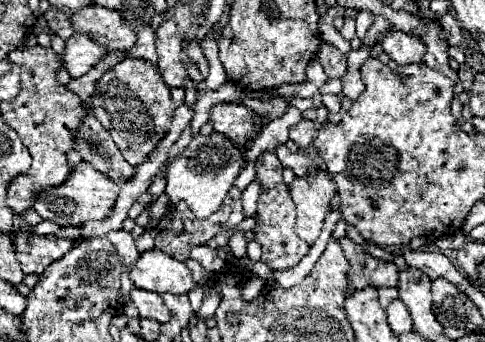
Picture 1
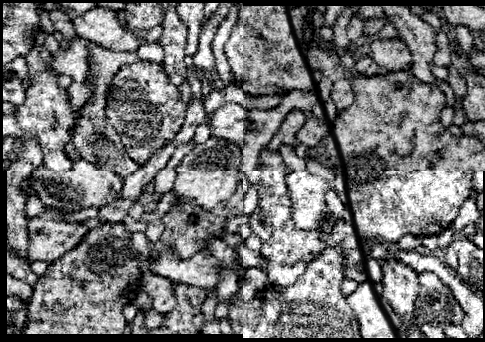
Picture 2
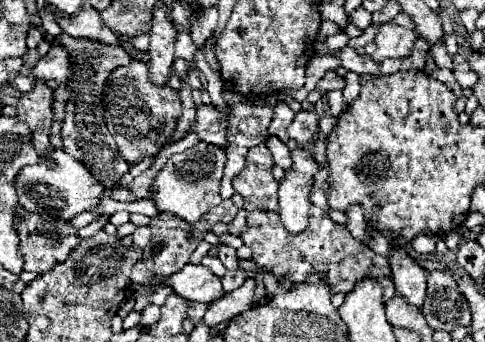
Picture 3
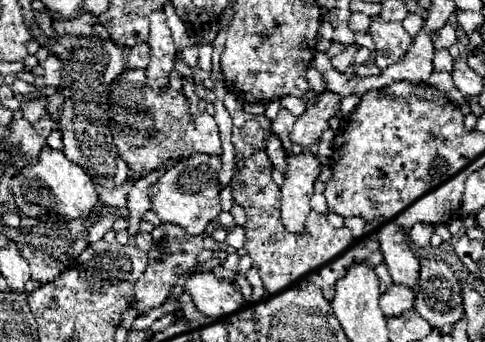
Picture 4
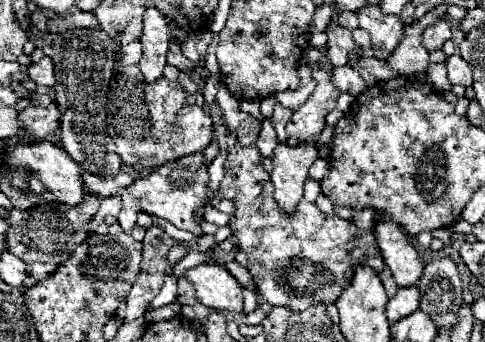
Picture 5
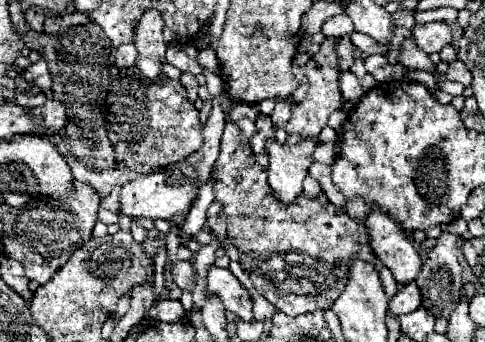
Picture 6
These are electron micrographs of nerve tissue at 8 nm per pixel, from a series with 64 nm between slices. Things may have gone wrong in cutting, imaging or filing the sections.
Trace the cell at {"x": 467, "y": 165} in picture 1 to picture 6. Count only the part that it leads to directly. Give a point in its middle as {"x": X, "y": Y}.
{"x": 406, "y": 154}

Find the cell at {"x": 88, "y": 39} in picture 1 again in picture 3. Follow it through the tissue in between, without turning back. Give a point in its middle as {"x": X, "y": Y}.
{"x": 55, "y": 67}

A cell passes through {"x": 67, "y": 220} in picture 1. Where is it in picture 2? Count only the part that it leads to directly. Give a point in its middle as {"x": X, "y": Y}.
{"x": 90, "y": 183}

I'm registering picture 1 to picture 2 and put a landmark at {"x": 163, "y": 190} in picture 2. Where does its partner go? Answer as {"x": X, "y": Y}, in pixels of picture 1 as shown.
{"x": 151, "y": 200}

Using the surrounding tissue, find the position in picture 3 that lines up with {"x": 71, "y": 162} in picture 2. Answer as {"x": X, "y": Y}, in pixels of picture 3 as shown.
{"x": 64, "y": 161}

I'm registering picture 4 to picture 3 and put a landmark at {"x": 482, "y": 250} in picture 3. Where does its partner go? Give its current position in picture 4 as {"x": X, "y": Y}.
{"x": 478, "y": 244}

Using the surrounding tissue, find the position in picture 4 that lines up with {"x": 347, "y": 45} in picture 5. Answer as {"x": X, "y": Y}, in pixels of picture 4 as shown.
{"x": 350, "y": 50}

